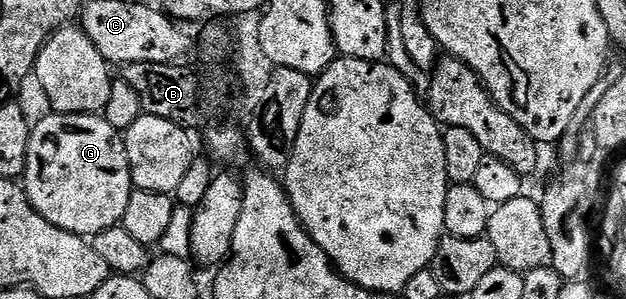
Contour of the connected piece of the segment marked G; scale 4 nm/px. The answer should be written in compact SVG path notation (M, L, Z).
M59 113L48 114L41 121L32 125L29 134L29 145L27 146L27 158L25 159L25 171L23 173L23 187L27 198L31 202L31 206L43 218L47 218L47 222L51 222L55 226L59 226L68 232L74 232L77 236L92 238L100 234L108 228L115 228L120 225L123 214L127 210L127 202L134 192L133 179L131 178L131 170L127 162L127 150L122 133L105 121L104 115L89 115L87 113Z

